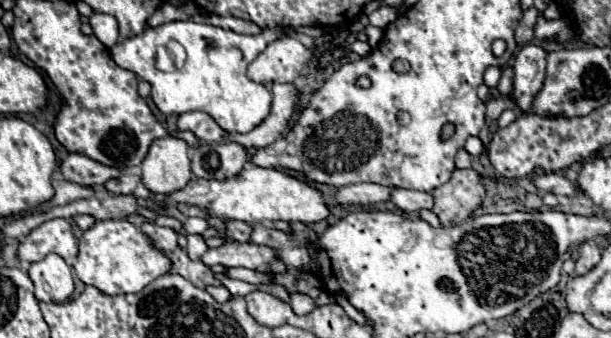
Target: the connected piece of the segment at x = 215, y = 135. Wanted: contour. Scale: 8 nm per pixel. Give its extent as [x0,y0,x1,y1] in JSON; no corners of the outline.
[178,112,228,144]

